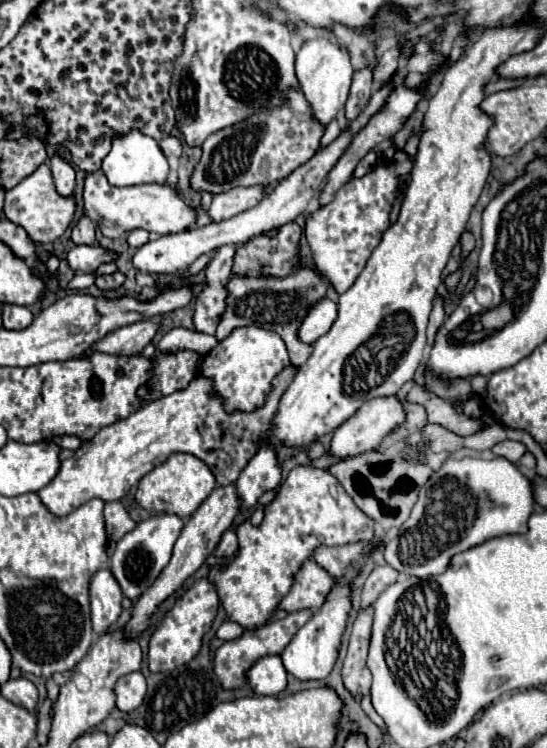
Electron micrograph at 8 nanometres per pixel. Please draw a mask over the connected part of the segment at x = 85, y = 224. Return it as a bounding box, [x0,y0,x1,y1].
[71,216,95,246]

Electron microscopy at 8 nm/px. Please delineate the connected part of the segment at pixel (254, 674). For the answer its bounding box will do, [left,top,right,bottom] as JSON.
[247,656,287,696]

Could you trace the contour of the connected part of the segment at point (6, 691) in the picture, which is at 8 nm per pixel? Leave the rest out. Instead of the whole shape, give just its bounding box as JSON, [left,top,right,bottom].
[1,678,37,712]

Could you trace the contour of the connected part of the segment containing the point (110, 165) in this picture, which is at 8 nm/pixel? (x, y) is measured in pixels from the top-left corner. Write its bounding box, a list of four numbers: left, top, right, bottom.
[101,130,169,186]

